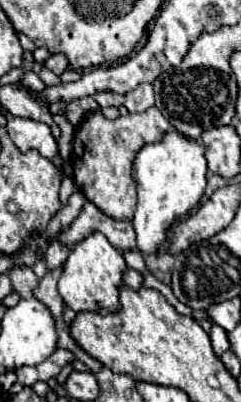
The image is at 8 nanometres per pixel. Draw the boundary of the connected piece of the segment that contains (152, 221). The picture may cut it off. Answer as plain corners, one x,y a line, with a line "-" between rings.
177,130
165,134
157,144
145,144
133,162
133,180
137,186
137,210
133,228
137,234
137,250
141,254
155,254
167,236
169,226
195,208
205,192
205,148
197,140
189,140

